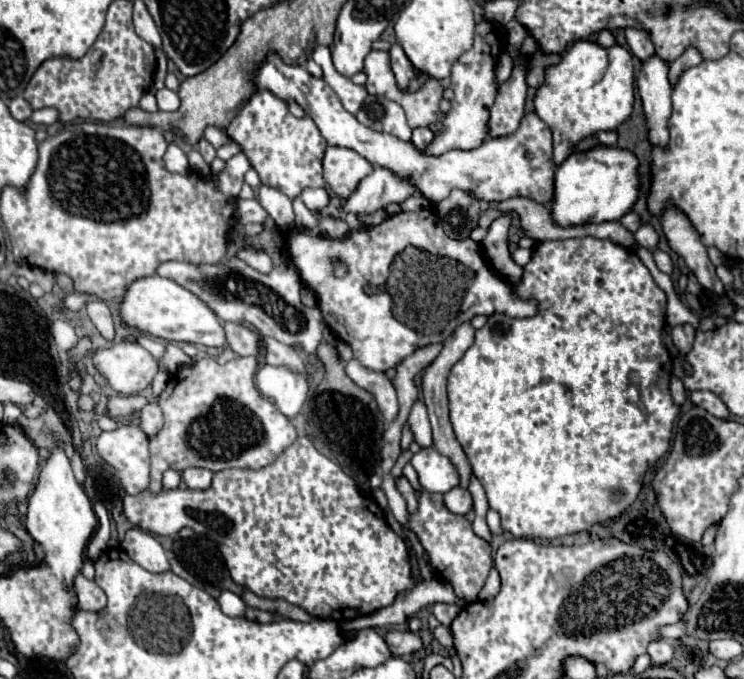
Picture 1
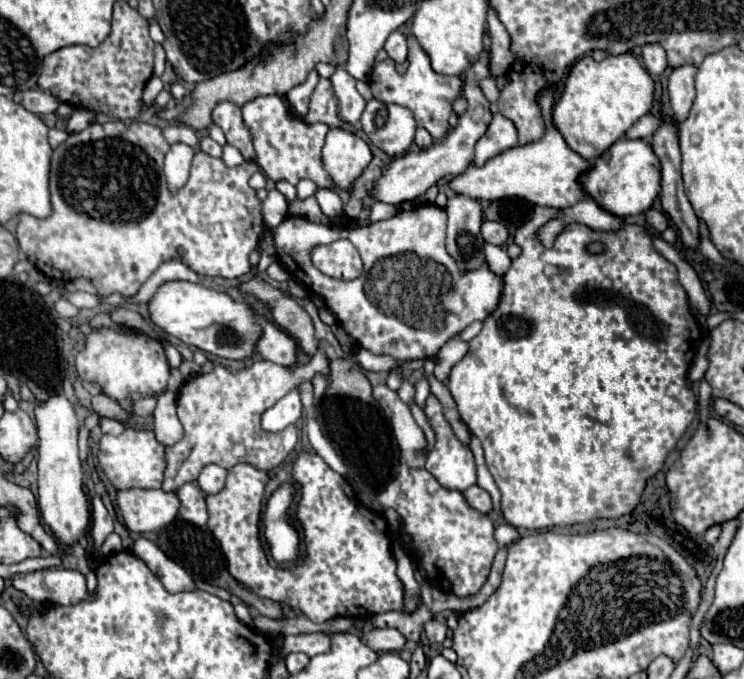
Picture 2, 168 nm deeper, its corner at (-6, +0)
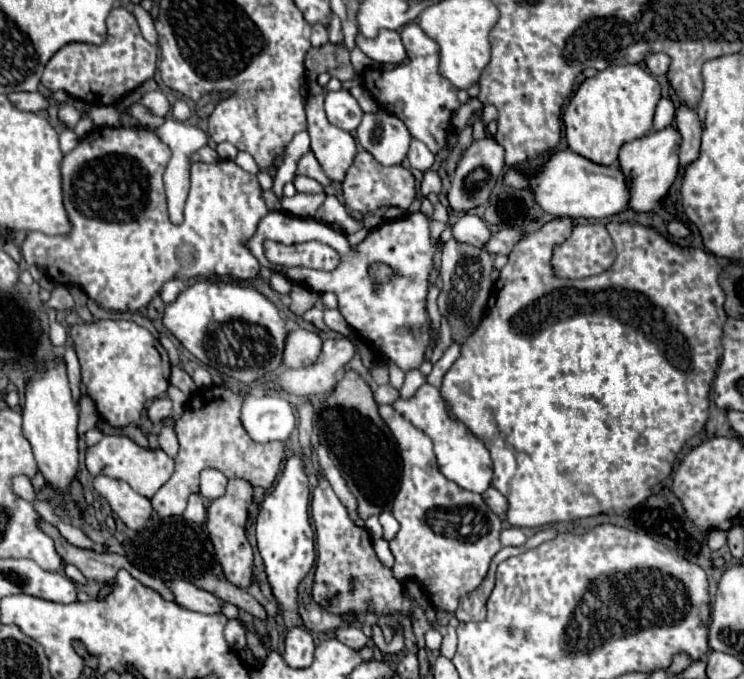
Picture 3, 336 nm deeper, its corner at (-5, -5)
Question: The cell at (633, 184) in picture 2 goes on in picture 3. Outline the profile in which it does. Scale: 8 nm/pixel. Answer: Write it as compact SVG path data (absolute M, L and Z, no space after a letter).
M665 127L621 147L619 167L627 177L627 185L631 187L631 199L627 203L627 209L645 213L653 211L661 203L661 199L667 195L671 183L679 173L679 143L681 143L679 133L673 127Z

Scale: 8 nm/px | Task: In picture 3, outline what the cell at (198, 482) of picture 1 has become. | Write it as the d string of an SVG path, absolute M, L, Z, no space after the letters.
M205 469L201 473L201 495L207 499L217 499L225 493L227 477L217 469Z

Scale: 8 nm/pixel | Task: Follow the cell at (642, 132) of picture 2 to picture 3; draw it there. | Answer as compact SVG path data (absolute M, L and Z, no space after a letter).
M661 99L655 111L655 119L653 119L653 131L661 131L665 127L669 127L673 123L675 117L675 105L669 99Z

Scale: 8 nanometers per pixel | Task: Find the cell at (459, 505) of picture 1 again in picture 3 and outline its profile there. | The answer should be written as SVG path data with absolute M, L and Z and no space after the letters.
M489 487L481 497L487 501L487 505L489 505L489 509L491 509L493 513L501 515L501 513L507 511L507 499L505 499L495 487Z

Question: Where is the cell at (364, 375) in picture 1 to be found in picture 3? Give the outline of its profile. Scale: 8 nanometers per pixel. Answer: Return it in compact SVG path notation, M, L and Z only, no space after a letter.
M379 405L379 415L397 439L403 459L403 479L391 511L401 525L395 541L389 543L395 557L393 575L399 581L419 581L437 611L453 613L459 599L481 585L493 555L501 549L501 521L479 493L465 491L439 473L433 443L421 429L411 425L393 405Z

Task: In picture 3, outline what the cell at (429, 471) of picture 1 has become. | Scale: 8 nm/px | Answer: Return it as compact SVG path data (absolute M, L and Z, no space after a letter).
M425 383L417 391L415 397L411 397L411 399L397 399L393 403L393 407L405 419L409 419L417 429L421 429L421 431L425 431L429 435L429 439L433 441L433 447L435 447L437 467L449 481L453 481L461 489L473 491L473 493L483 493L491 485L493 469L491 469L489 451L485 449L485 445L463 423L449 419L449 415L445 413L445 401L443 401L439 389L435 389L433 385Z

